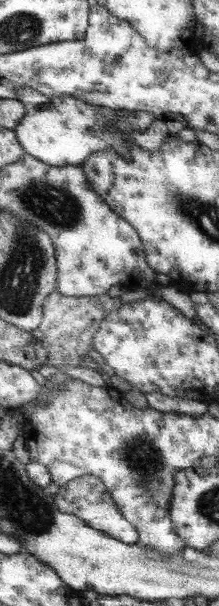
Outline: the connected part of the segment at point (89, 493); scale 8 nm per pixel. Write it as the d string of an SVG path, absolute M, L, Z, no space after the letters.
M90 474L80 476L60 487L54 496L55 503L60 510L79 516L92 528L97 528L118 540L125 541L126 544L139 543L139 530L122 514L117 501L113 499L109 488L101 478Z

